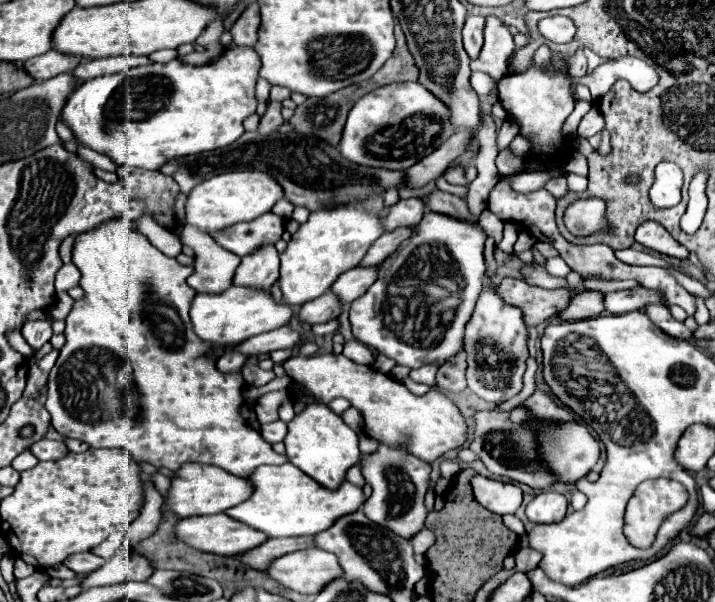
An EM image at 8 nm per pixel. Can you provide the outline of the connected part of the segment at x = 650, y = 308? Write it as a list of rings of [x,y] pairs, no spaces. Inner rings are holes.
[[[648,304],[648,306],[644,308],[644,312],[648,314],[648,318],[650,318],[658,328],[662,328],[662,330],[664,330],[666,334],[670,334],[670,336],[682,338],[682,340],[686,340],[686,338],[692,336],[692,332],[690,332],[682,322],[678,322],[678,320],[672,318],[668,306],[664,306],[664,304]]]

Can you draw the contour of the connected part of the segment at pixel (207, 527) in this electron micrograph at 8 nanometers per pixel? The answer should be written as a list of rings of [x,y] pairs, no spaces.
[[[212,514],[212,516],[192,516],[192,518],[182,518],[174,526],[176,538],[184,544],[188,544],[194,550],[200,552],[210,552],[210,554],[220,554],[220,556],[236,556],[240,552],[246,552],[248,548],[254,548],[260,544],[260,540],[266,540],[262,532],[256,532],[254,528],[248,528],[236,520],[232,520],[226,514]]]

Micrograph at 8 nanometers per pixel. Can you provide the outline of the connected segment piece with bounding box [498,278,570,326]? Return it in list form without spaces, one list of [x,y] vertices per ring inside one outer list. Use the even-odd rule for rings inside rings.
[[[504,278],[498,286],[498,292],[506,304],[522,308],[528,326],[540,324],[550,316],[562,312],[570,300],[570,292],[566,288],[544,290],[540,286],[524,282],[522,278]]]

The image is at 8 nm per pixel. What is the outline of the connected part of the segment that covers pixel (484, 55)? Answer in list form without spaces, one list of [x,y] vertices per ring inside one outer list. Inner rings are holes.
[[[488,16],[484,28],[484,46],[476,60],[470,62],[472,70],[486,72],[494,82],[500,82],[508,74],[508,60],[514,52],[514,40],[498,18]]]

